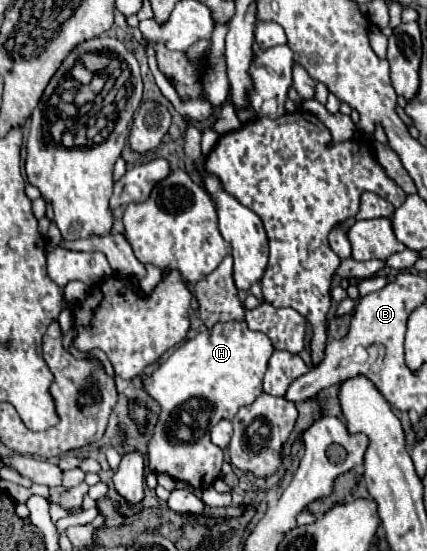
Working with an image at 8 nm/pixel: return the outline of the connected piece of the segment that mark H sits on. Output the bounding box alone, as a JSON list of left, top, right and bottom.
[141,321,273,489]

